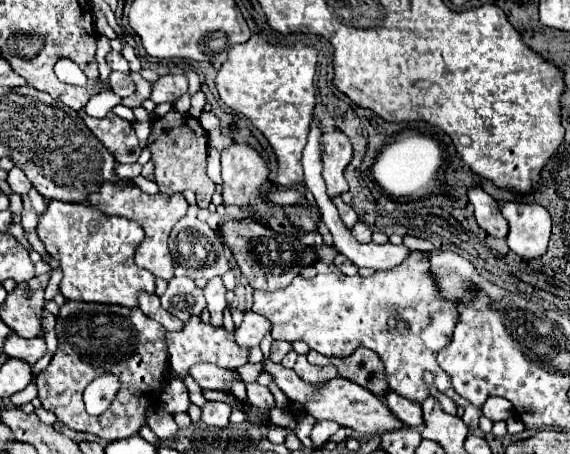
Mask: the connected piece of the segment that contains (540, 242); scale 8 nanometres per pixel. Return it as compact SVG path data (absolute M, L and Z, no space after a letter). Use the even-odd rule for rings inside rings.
M504 202L502 216L510 224L508 246L518 256L540 258L550 240L550 214L540 204Z

